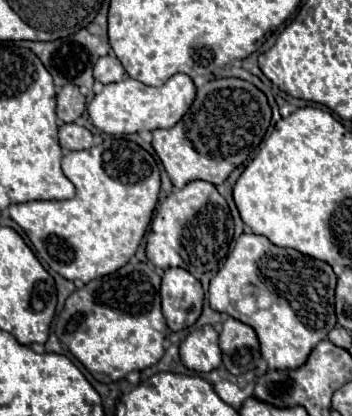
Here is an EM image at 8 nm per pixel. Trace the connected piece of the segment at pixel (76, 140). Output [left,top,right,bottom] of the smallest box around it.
[59,124,93,150]

